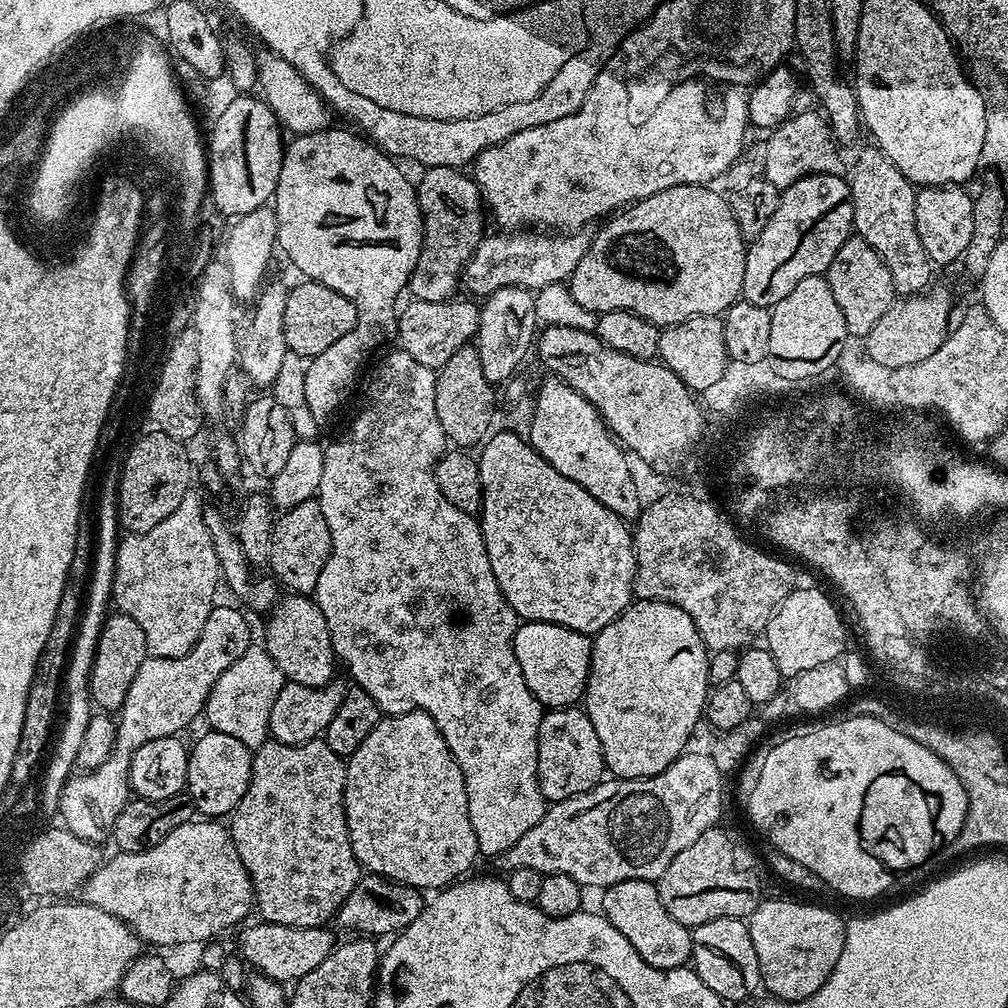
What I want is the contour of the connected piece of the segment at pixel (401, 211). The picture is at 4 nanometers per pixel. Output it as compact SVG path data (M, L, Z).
M329 126L322 129L321 132L310 132L301 136L293 135L287 141L284 149L284 160L281 162L281 174L277 180L277 188L274 197L274 209L277 216L277 241L278 248L288 255L288 260L301 273L301 277L317 280L320 284L330 286L330 290L338 290L346 298L350 298L356 307L356 319L365 329L376 328L380 324L380 336L388 340L397 335L398 324L398 304L396 308L396 299L408 287L408 279L412 277L412 271L418 266L418 258L422 250L424 241L424 219L420 213L420 203L416 197L416 190L413 181L408 181L404 177L404 172L399 168L397 161L382 149L376 147L371 140L365 138L359 131L351 130L347 132L344 128Z

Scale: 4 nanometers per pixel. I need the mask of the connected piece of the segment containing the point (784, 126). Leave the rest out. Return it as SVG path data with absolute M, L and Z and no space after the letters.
M819 111L798 112L790 115L767 135L769 138L764 150L762 174L781 190L789 188L804 176L814 173L835 175L842 170L838 141L833 136L827 119Z

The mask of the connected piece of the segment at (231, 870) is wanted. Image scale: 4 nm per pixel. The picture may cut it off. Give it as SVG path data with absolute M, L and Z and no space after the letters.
M193 818L189 824L170 830L162 842L141 852L117 851L103 861L96 873L82 885L83 903L101 908L128 925L145 945L200 944L227 930L254 908L252 879L238 858L229 829L212 818Z

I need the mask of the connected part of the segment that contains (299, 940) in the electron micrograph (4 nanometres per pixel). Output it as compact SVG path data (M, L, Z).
M255 922L240 936L239 955L249 965L252 964L257 973L269 976L279 982L295 982L310 974L314 966L326 962L332 949L338 944L338 938L331 932L331 927L299 928L298 926L282 926L267 922Z

